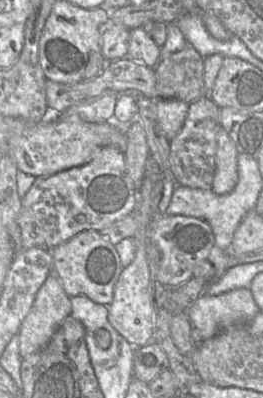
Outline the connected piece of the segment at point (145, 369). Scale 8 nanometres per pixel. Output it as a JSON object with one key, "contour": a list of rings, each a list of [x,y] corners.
{"contour":[[[152,341],[145,346],[138,347],[133,357],[133,376],[151,382],[161,371],[168,369],[169,361],[161,347]]]}

